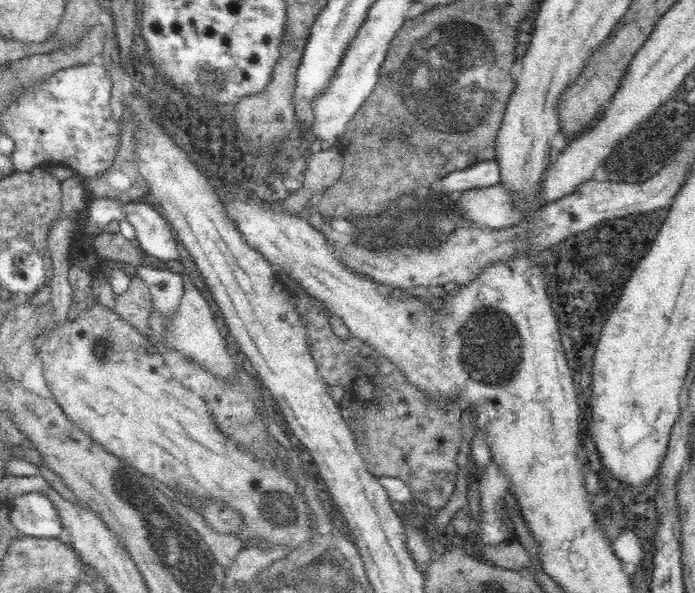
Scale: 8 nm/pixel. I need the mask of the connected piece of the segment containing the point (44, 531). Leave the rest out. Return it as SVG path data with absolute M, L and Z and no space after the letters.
M42 492L17 496L8 504L8 515L20 533L35 537L64 538L56 506Z

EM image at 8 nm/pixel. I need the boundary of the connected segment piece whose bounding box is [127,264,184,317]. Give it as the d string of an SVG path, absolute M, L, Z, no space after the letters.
M150 264L127 268L127 272L139 277L148 287L153 298L153 308L162 316L174 316L179 308L183 282L178 271L157 269Z

